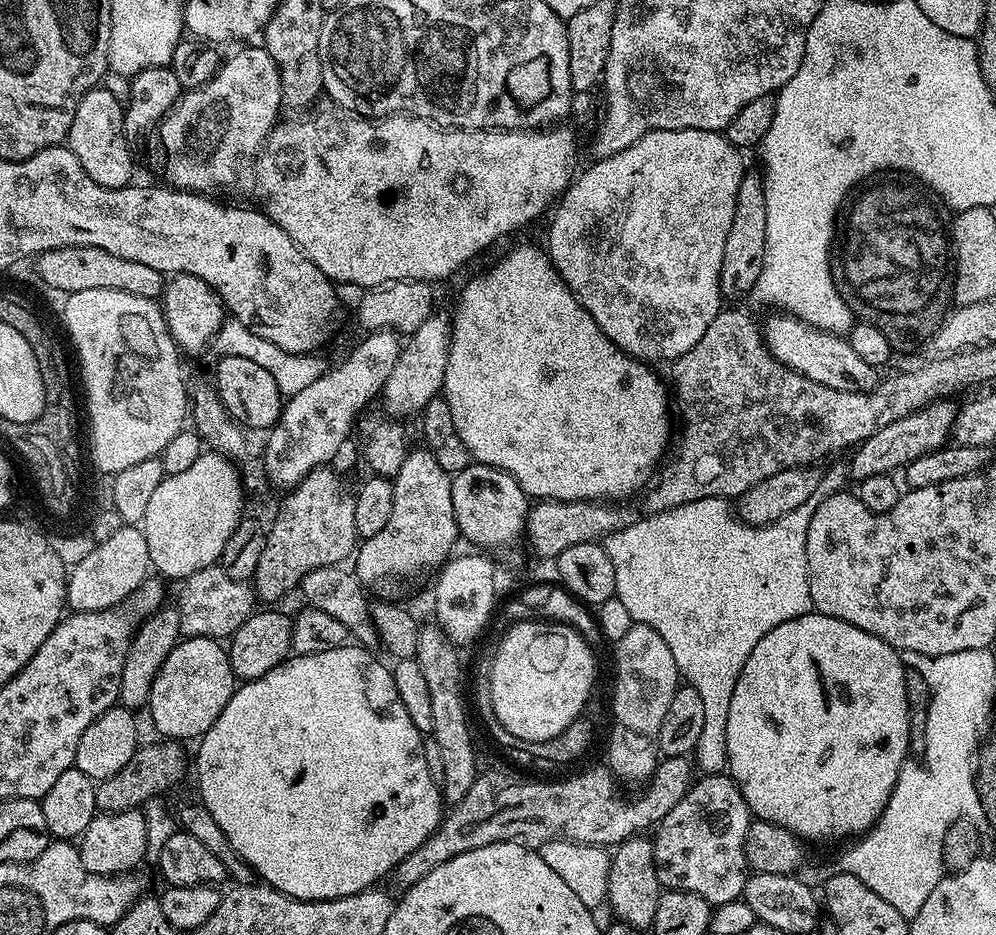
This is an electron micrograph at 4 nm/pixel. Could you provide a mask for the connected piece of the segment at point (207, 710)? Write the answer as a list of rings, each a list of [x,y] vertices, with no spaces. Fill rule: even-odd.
[[[190,636],[181,639],[174,650],[170,650],[170,658],[162,662],[162,670],[158,670],[150,690],[146,712],[152,715],[153,726],[164,735],[161,737],[172,742],[195,741],[214,726],[237,687],[225,645],[219,640]]]

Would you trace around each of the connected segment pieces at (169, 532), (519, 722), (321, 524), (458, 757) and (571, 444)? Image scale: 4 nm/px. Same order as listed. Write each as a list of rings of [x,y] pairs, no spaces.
[[[201,451],[198,462],[182,474],[165,475],[146,506],[142,525],[152,568],[169,581],[183,582],[190,574],[213,567],[245,515],[244,498],[239,467],[215,451]]]
[[[523,620],[501,636],[488,673],[496,720],[517,742],[533,744],[562,734],[566,726],[581,719],[580,711],[592,696],[596,684],[593,649],[575,628],[559,622]]]
[[[325,466],[315,468],[302,482],[298,482],[295,488],[287,493],[288,496],[280,504],[276,517],[272,520],[272,528],[267,529],[264,537],[264,549],[262,558],[258,558],[258,570],[254,577],[254,591],[257,601],[272,606],[275,600],[283,598],[287,592],[294,593],[301,587],[303,579],[312,570],[319,567],[343,565],[344,559],[351,557],[358,547],[358,537],[354,526],[354,496],[351,491],[344,489],[340,476],[335,472],[335,467]]]
[[[421,627],[414,658],[422,666],[422,675],[430,689],[430,714],[434,717],[430,736],[438,742],[443,757],[442,796],[452,806],[460,804],[462,798],[466,798],[478,775],[472,728],[468,725],[468,712],[464,709],[464,688],[460,685],[460,656],[456,652],[459,652],[457,645],[448,640],[440,627]]]
[[[524,244],[521,248],[510,249],[485,276],[474,277],[473,280],[461,290],[460,301],[456,304],[456,313],[453,311],[450,319],[452,322],[452,341],[448,347],[448,357],[446,358],[446,374],[444,375],[442,399],[448,403],[450,418],[454,422],[454,430],[458,434],[458,438],[466,446],[466,450],[471,454],[475,463],[489,464],[498,470],[502,470],[506,474],[510,474],[518,482],[518,486],[524,491],[524,495],[536,502],[541,500],[561,500],[561,502],[578,502],[579,500],[591,500],[593,502],[628,502],[624,500],[630,499],[635,492],[637,492],[637,494],[643,493],[645,489],[649,487],[650,481],[657,475],[658,465],[665,459],[666,453],[669,451],[670,441],[674,436],[674,416],[670,411],[669,385],[665,383],[665,381],[663,384],[663,382],[656,377],[656,372],[652,369],[655,367],[649,366],[643,360],[636,360],[633,356],[627,356],[621,348],[614,346],[614,342],[610,342],[610,338],[606,338],[606,334],[602,334],[598,322],[594,322],[594,318],[590,318],[590,314],[580,305],[576,295],[568,289],[566,282],[558,274],[558,270],[552,264],[552,259],[548,257],[548,253],[543,247],[531,248],[530,245]]]

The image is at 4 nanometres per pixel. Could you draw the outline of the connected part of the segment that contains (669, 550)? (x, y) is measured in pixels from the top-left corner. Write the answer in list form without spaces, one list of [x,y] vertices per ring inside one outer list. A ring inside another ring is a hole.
[[[814,495],[798,510],[790,510],[790,514],[782,514],[773,524],[747,524],[741,520],[737,509],[732,508],[723,496],[718,498],[698,498],[698,502],[686,502],[682,506],[674,506],[670,510],[662,510],[645,515],[645,520],[633,519],[618,532],[612,532],[603,537],[602,545],[606,554],[614,564],[614,582],[616,583],[615,599],[630,610],[630,618],[638,624],[650,626],[658,634],[662,634],[662,642],[670,646],[670,654],[674,654],[674,662],[680,671],[683,683],[689,688],[702,694],[703,725],[702,734],[698,737],[698,746],[694,753],[694,764],[701,773],[720,774],[727,769],[728,755],[726,754],[726,718],[730,714],[730,697],[734,695],[734,685],[738,683],[738,674],[742,674],[742,666],[746,666],[746,658],[750,658],[750,650],[774,630],[774,626],[782,626],[782,622],[790,622],[790,618],[798,618],[802,614],[813,611],[810,598],[810,582],[806,566],[806,530],[810,530],[810,518],[814,518],[814,510],[818,510],[821,497]]]

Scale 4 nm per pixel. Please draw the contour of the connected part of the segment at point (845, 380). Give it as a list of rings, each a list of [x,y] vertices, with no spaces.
[[[772,314],[768,321],[763,322],[762,331],[764,345],[774,358],[778,358],[778,362],[814,382],[822,382],[822,386],[830,386],[830,390],[871,392],[882,379],[878,369],[869,366],[843,335],[824,332],[787,314]]]

